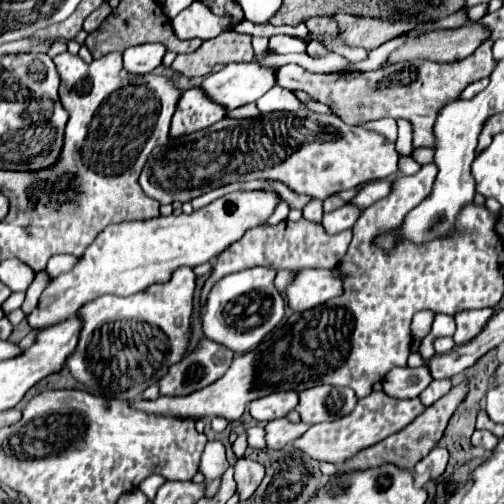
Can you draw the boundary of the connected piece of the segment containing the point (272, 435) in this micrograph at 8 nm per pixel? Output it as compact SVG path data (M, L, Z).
M287 417L269 421L265 427L267 448L283 449L287 443L293 443L297 437L301 437L307 429L309 425L293 423Z

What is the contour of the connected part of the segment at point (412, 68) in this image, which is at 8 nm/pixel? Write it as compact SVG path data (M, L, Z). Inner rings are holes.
M485 41L473 55L455 63L431 63L417 59L351 75L319 75L309 73L299 65L283 65L277 69L277 83L289 91L305 91L311 99L331 105L333 111L349 125L381 117L405 117L415 129L413 147L433 147L433 123L437 111L449 101L455 101L469 83L489 77L491 69L495 69L495 57L491 57L491 41Z

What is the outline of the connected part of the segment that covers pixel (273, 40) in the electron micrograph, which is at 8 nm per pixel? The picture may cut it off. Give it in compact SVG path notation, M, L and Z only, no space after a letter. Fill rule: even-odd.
M283 34L269 37L269 51L272 54L306 53L307 43L297 37Z

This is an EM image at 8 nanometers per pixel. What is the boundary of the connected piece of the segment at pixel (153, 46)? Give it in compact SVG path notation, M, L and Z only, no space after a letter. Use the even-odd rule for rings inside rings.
M143 43L129 47L123 51L125 69L135 75L151 73L155 67L161 65L163 55L165 55L165 47L161 43Z

